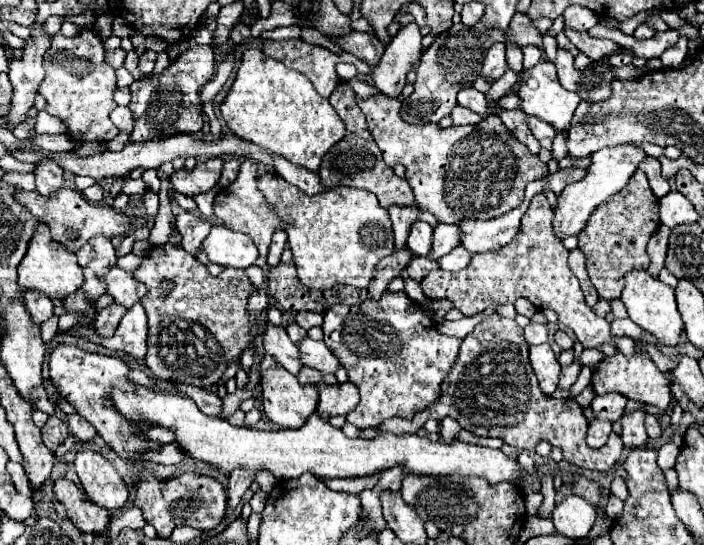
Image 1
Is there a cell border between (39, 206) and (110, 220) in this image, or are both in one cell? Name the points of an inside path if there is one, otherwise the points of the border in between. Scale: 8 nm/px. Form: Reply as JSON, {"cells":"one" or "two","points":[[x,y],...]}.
{"cells":"one","points":[[83,214]]}

